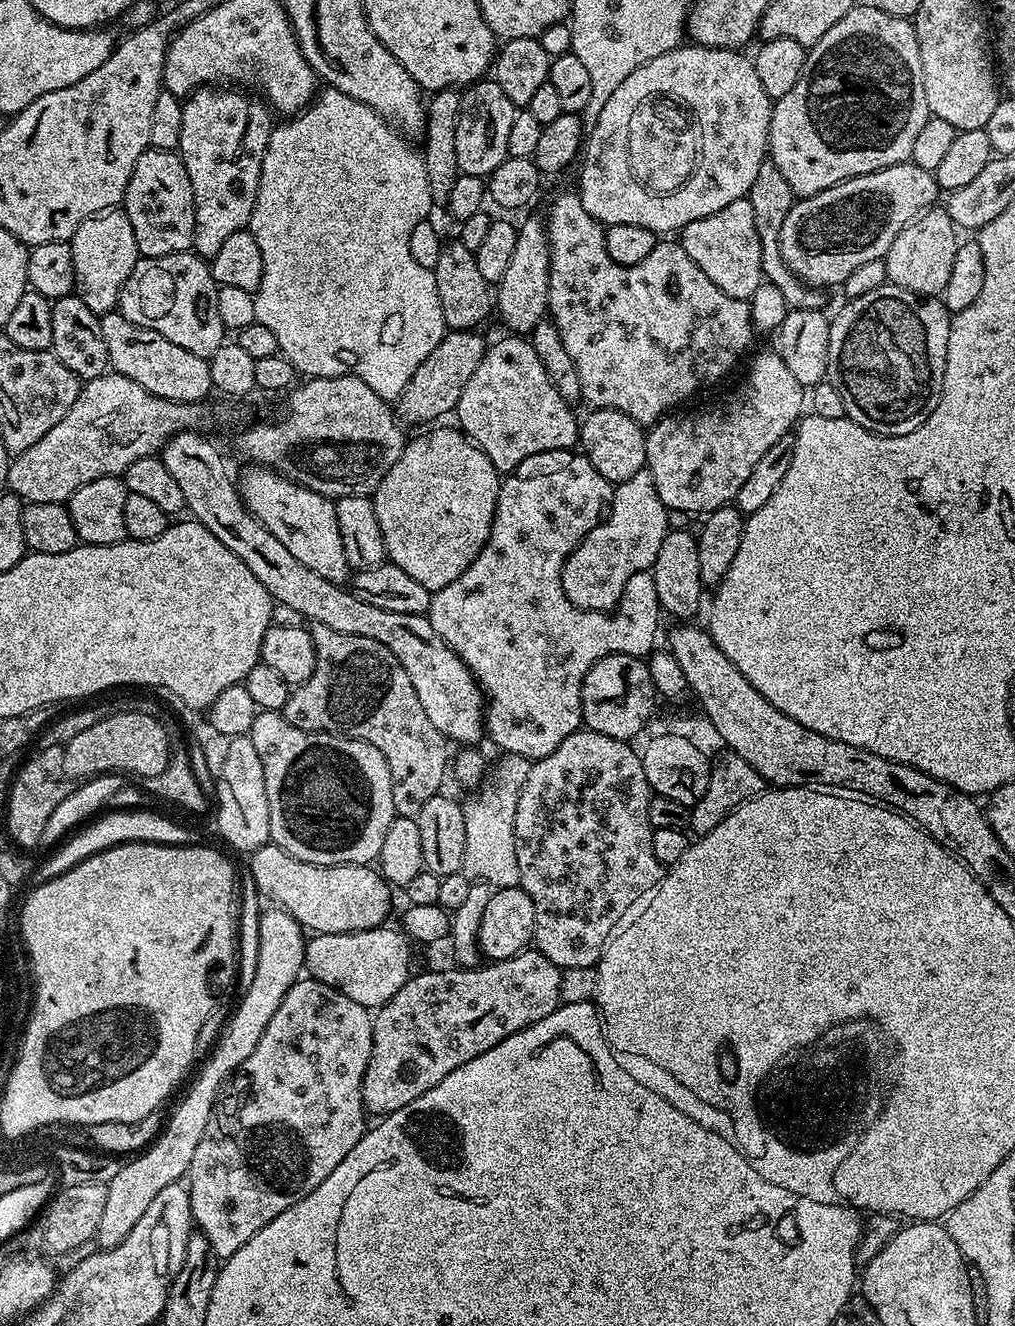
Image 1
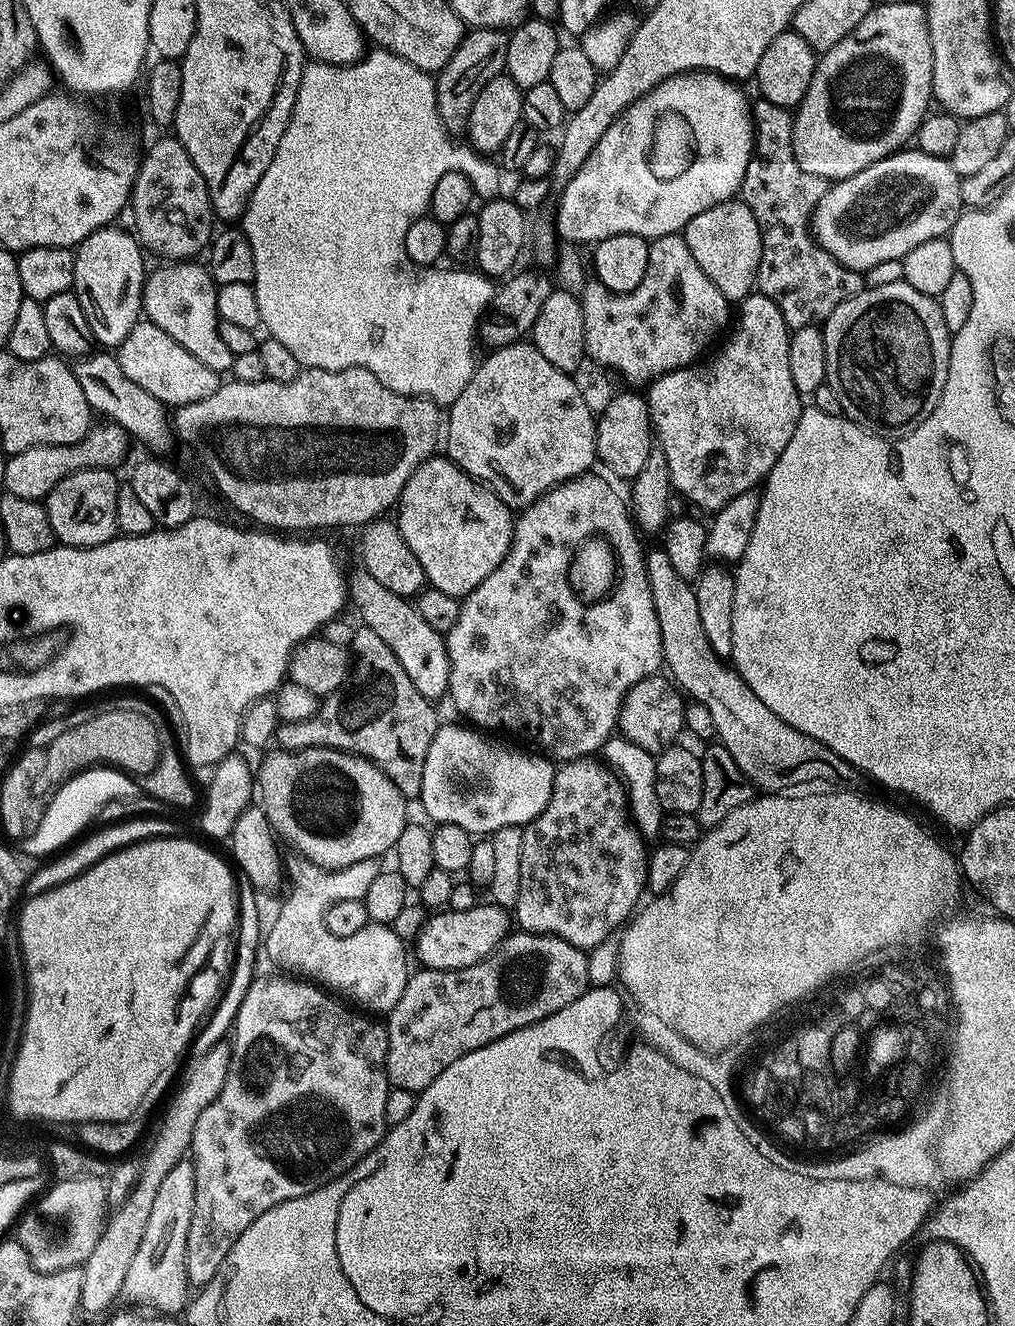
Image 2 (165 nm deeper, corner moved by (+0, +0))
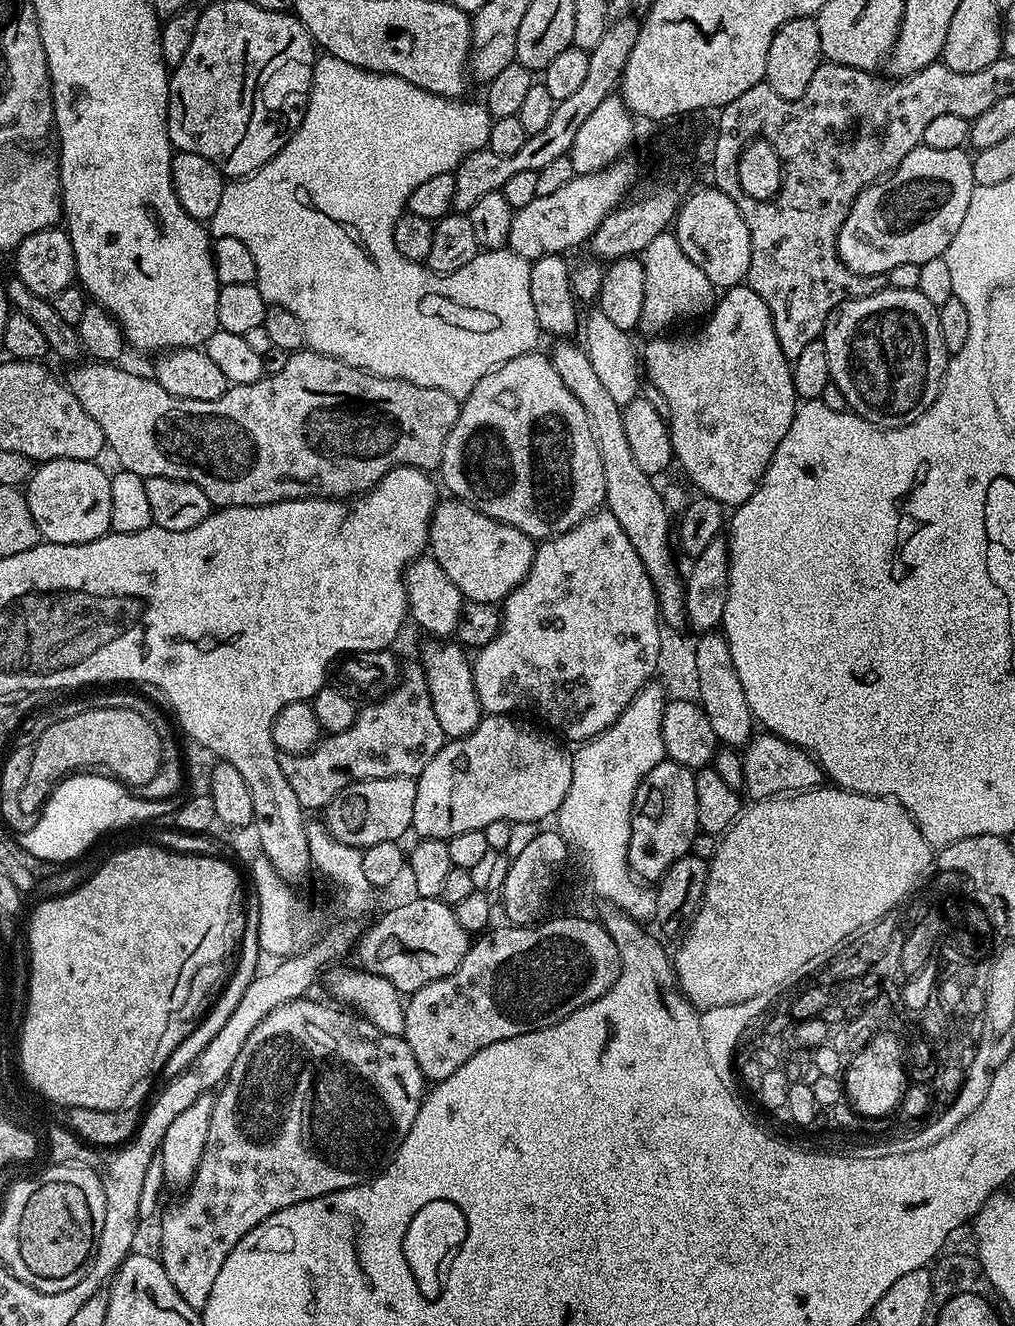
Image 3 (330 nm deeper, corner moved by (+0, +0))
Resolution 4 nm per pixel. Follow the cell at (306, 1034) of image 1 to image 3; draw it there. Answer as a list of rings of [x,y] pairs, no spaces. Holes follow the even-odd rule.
[[[313,998],[291,1000],[266,1014],[258,1026],[254,1026],[254,1034],[246,1038],[246,1046],[242,1046],[242,1054],[238,1054],[238,1062],[234,1062],[234,1070],[230,1070],[212,1105],[210,1118],[210,1134],[206,1134],[206,1150],[202,1154],[202,1162],[198,1166],[196,1176],[183,1193],[181,1204],[172,1204],[164,1212],[160,1220],[160,1252],[158,1259],[163,1264],[166,1274],[170,1274],[170,1282],[174,1282],[174,1290],[182,1294],[182,1302],[190,1307],[202,1310],[206,1306],[206,1298],[210,1294],[210,1286],[214,1286],[214,1278],[218,1278],[218,1270],[222,1270],[222,1262],[226,1262],[226,1254],[254,1230],[270,1214],[278,1214],[278,1210],[286,1210],[286,1206],[294,1206],[298,1202],[306,1202],[310,1198],[325,1196],[338,1190],[352,1188],[372,1179],[377,1172],[387,1168],[388,1161],[410,1134],[410,1126],[414,1126],[414,1118],[418,1118],[418,1110],[426,1095],[426,1081],[422,1070],[418,1070],[418,1062],[414,1062],[414,1054],[410,1054],[410,1046],[401,1036],[382,1033],[374,1025],[362,1022],[359,1015],[339,1007],[331,1008],[328,1004],[319,1004]]]

